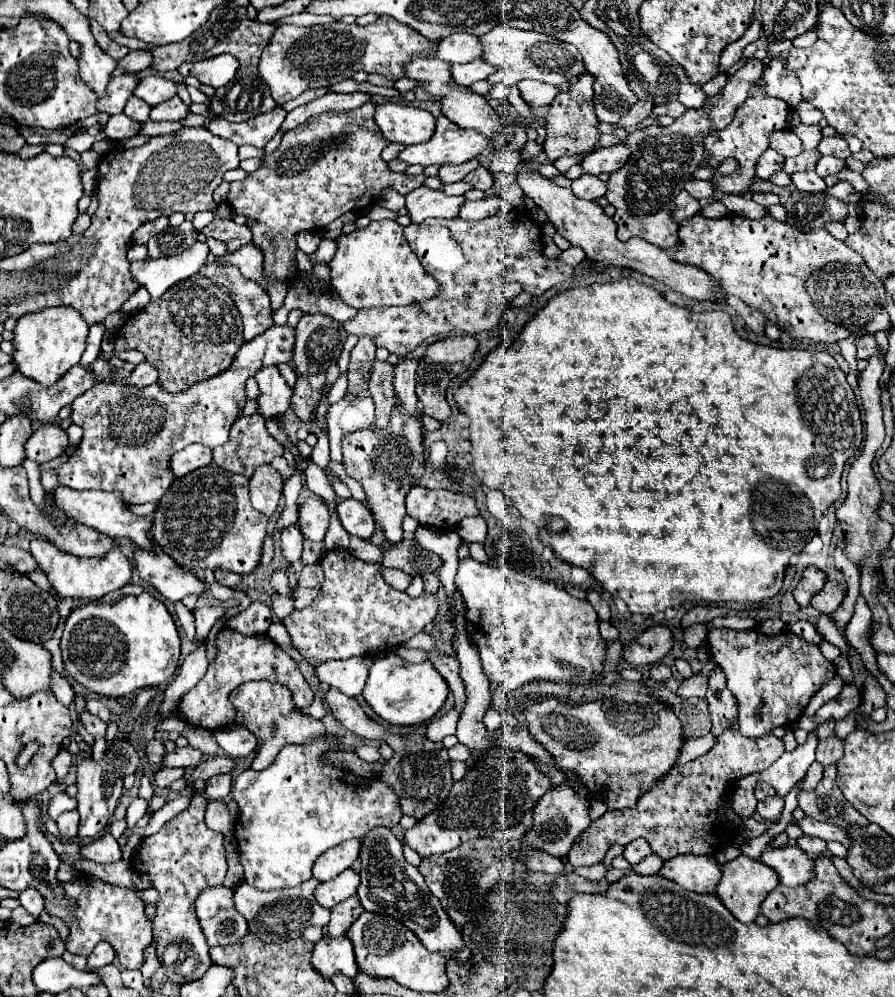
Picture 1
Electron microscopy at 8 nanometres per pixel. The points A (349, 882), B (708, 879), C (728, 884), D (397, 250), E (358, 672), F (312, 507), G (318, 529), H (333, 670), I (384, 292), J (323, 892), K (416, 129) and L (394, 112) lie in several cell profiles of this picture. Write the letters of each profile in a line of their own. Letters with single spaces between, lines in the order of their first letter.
A J
B
C
D I
E H
F G
K L

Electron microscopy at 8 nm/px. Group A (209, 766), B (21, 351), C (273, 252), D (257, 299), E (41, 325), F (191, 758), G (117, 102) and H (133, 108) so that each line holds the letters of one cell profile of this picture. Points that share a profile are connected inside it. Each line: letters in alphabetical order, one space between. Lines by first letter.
A
B E
C
D
F
G
H

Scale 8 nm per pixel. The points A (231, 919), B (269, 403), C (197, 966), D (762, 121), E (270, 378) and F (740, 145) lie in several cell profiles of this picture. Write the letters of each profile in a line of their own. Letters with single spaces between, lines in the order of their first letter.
A
B E
C
D F

